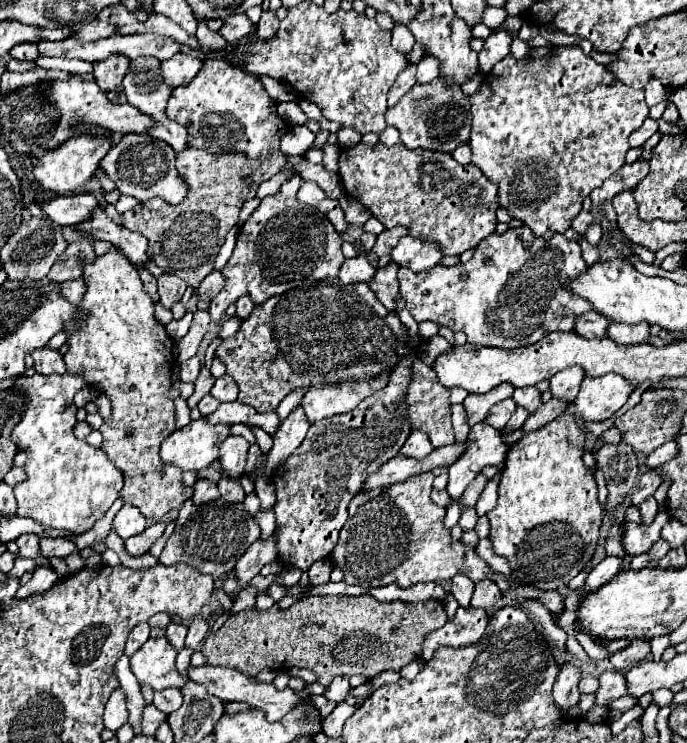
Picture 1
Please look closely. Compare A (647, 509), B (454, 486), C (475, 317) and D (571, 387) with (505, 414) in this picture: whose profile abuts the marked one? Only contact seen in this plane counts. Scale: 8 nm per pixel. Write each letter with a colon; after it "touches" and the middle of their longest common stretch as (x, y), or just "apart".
A: apart
B: touches (491, 426)
C: apart
D: apart

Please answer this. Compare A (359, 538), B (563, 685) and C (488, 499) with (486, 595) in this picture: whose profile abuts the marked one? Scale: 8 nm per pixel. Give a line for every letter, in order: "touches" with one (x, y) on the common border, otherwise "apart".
A: touches (493, 581)
B: apart
C: apart

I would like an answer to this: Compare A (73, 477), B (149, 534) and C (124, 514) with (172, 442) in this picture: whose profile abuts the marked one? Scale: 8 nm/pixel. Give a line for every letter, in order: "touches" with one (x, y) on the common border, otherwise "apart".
A: apart
B: apart
C: apart

